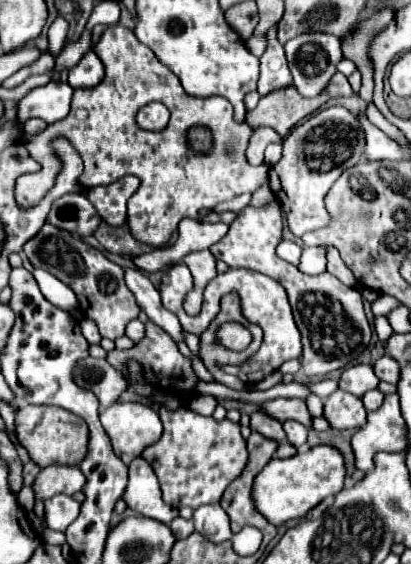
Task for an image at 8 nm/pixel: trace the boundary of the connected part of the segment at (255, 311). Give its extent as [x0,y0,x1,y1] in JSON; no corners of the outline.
[171,268,303,378]

